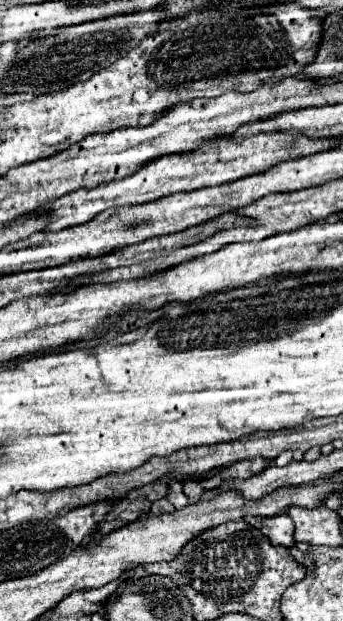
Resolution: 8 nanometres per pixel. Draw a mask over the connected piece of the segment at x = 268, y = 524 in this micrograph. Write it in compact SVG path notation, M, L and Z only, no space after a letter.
M286 513L276 515L276 517L252 517L248 519L248 523L260 529L274 545L292 547L296 543L294 541L294 523Z

